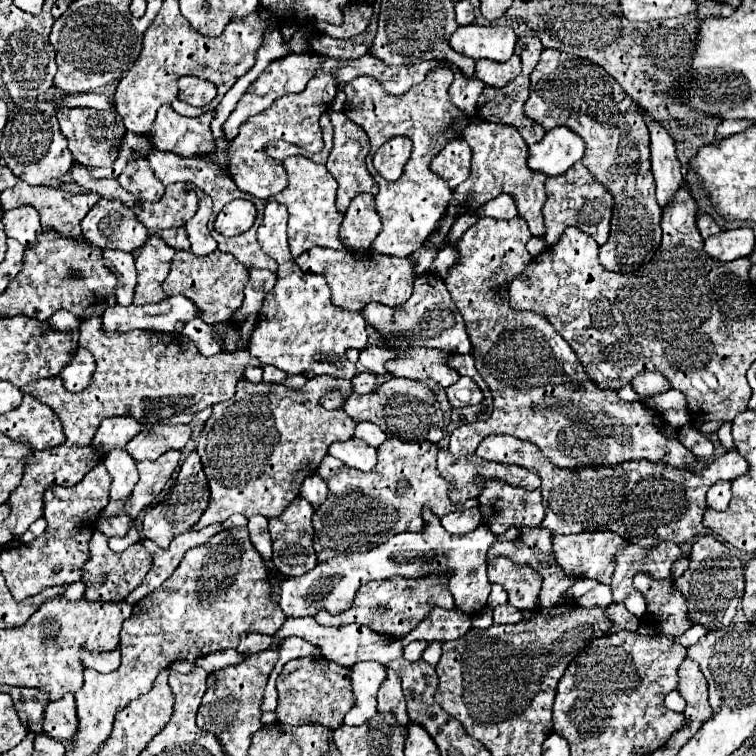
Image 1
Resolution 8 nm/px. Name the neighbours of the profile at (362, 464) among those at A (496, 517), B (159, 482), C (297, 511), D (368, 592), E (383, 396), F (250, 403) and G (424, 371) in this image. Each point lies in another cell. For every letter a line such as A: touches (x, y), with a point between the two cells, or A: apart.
A: apart
B: apart
C: apart
D: apart
E: apart
F: touches (338, 441)
G: apart

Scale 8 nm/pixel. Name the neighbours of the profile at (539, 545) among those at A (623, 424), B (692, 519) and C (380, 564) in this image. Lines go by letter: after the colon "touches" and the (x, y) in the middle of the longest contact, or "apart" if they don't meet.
A: apart
B: touches (547, 529)
C: touches (503, 540)

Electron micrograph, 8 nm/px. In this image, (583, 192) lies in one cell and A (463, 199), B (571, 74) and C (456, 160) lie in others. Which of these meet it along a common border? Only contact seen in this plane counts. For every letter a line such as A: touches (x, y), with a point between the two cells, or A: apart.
A: touches (543, 206)
B: touches (610, 196)
C: apart

